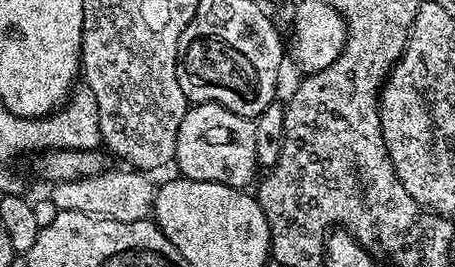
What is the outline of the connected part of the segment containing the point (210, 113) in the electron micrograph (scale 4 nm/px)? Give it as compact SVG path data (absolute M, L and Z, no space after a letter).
M217 102L190 105L183 116L183 124L179 124L175 166L181 169L178 170L180 177L196 182L248 187L248 182L254 181L253 170L258 169L254 123Z

